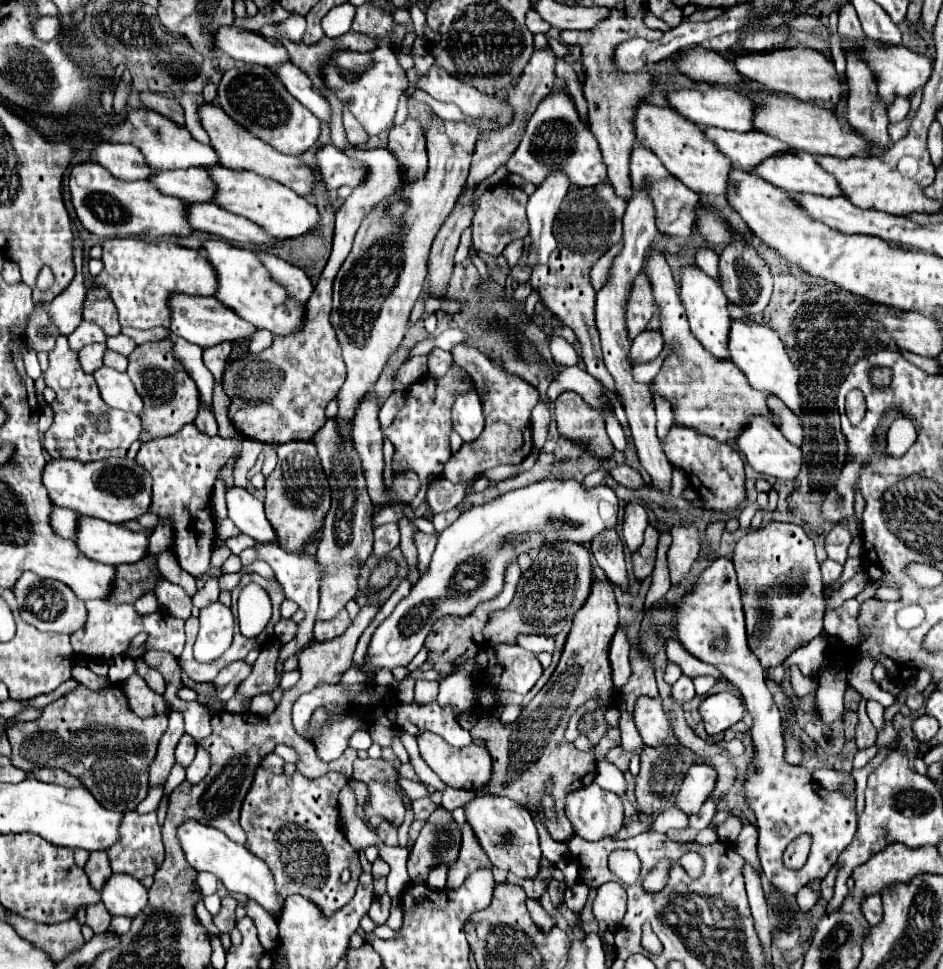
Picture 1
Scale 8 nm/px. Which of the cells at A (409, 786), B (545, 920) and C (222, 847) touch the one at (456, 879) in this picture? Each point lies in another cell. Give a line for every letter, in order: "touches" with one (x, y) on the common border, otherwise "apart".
A: apart
B: apart
C: apart

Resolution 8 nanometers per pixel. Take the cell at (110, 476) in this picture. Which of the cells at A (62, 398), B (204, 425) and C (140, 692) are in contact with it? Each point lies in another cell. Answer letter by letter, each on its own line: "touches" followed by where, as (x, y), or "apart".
A: touches (87, 461)
B: apart
C: apart

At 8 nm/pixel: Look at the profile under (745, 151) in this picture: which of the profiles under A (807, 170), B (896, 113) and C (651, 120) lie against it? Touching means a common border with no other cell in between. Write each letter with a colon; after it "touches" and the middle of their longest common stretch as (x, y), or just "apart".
A: touches (773, 156)
B: apart
C: touches (717, 147)

